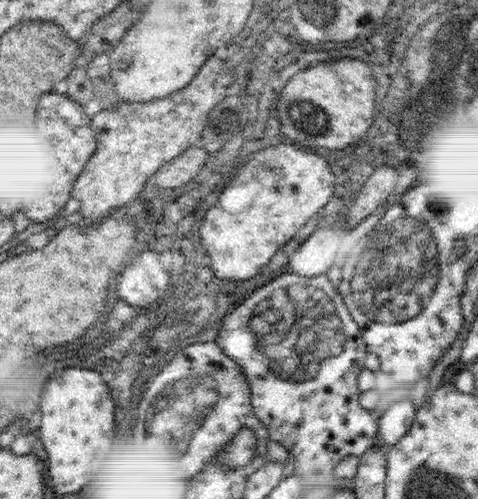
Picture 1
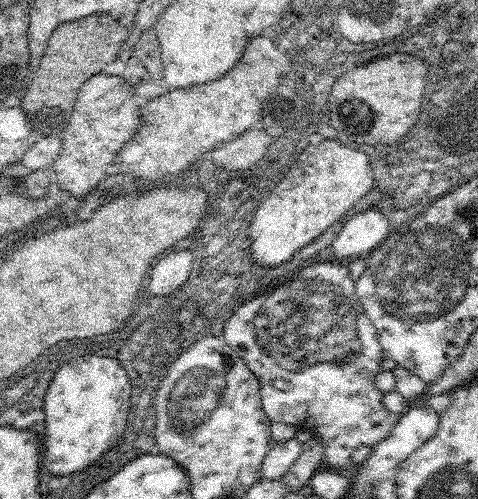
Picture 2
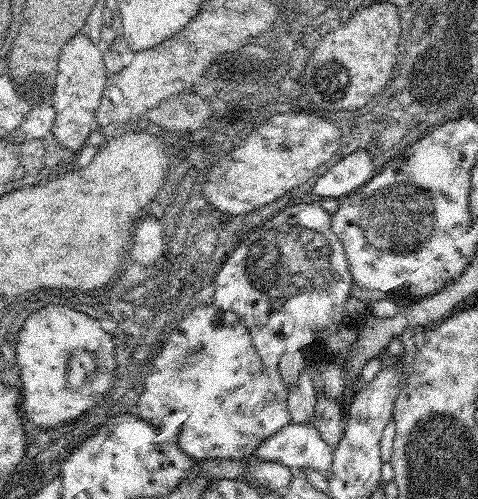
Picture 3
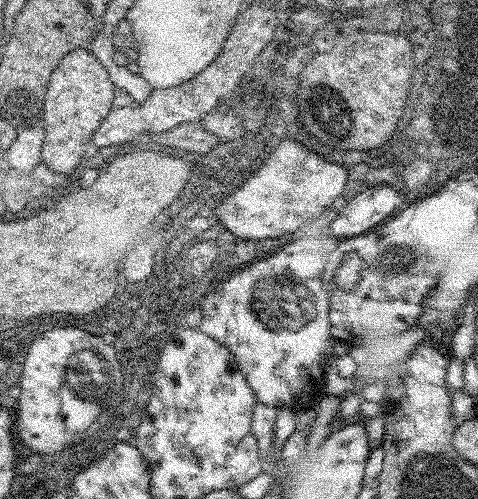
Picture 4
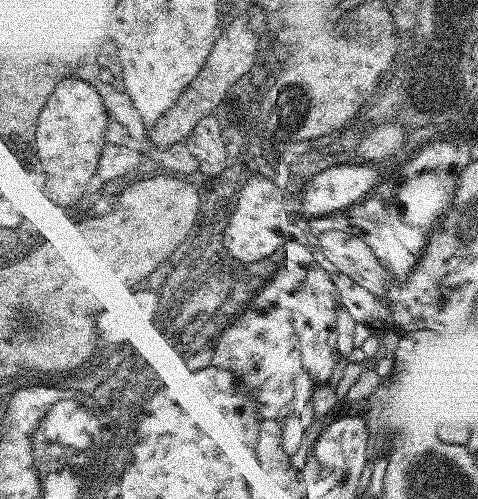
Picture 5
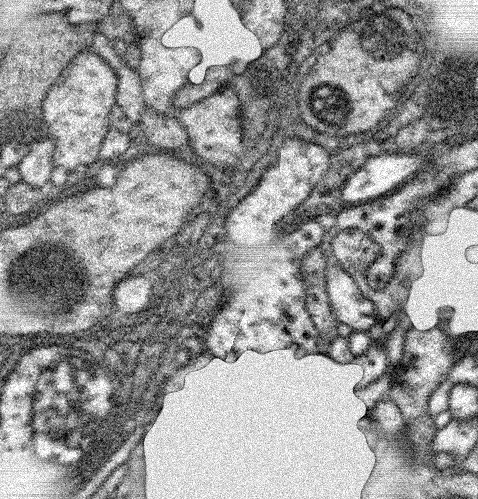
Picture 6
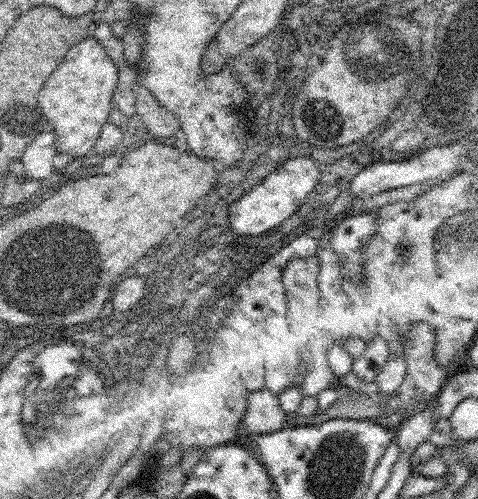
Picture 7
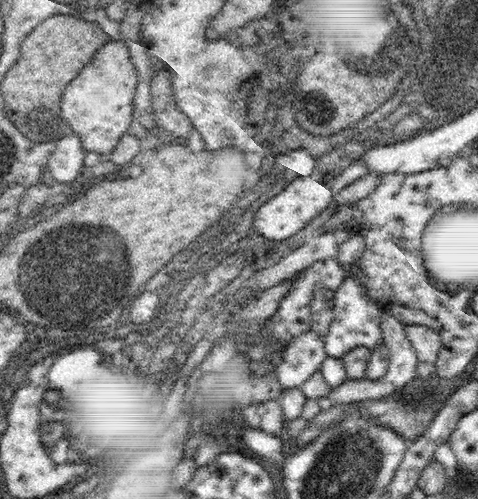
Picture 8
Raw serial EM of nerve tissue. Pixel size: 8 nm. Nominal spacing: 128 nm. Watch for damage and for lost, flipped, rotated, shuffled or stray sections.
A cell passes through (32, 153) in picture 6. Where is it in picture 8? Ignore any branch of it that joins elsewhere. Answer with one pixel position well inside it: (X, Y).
(69, 155)

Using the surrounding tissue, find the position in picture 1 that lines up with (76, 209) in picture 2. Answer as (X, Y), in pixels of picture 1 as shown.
(46, 229)

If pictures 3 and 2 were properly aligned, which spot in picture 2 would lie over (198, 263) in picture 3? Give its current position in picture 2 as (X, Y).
(210, 302)

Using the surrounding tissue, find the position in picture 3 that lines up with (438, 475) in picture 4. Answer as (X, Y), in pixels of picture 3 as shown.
(445, 447)

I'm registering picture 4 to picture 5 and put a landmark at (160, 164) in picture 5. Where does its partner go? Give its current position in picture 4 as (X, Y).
(156, 136)

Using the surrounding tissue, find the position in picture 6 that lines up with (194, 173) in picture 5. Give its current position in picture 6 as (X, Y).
(194, 156)

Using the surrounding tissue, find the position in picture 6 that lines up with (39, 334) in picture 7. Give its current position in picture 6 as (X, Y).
(43, 341)

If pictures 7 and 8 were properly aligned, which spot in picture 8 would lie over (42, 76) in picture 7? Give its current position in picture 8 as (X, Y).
(62, 82)

